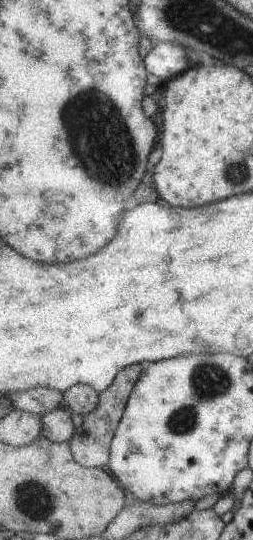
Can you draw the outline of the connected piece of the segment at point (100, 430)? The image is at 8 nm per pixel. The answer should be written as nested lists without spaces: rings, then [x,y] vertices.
[[[139,363],[139,365],[125,367],[120,374],[117,374],[112,385],[105,391],[100,392],[100,402],[97,409],[91,411],[89,415],[83,416],[82,424],[76,428],[73,437],[69,441],[77,463],[80,463],[83,467],[107,468],[112,459],[112,441],[117,427],[119,427],[121,419],[123,419],[125,409],[127,409],[129,397],[133,393],[133,389],[141,374],[148,367],[149,363],[147,365]]]

